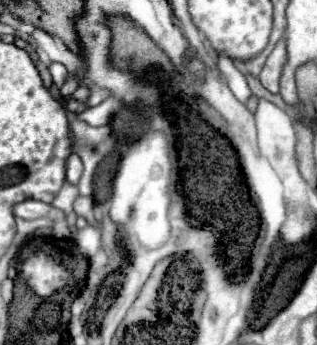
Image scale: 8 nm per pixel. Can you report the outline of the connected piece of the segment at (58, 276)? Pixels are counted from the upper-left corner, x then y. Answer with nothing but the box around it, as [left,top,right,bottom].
[18,251,68,297]

